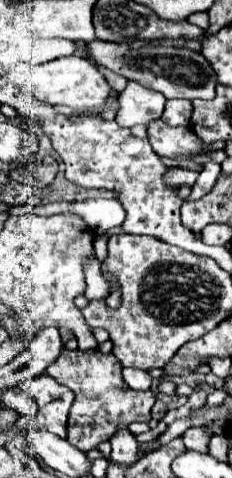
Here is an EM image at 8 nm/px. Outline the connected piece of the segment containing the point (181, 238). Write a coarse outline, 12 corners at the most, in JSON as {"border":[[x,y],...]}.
{"border":[[35,116],[77,186],[113,190],[123,232],[187,252],[177,190],[145,126]]}

